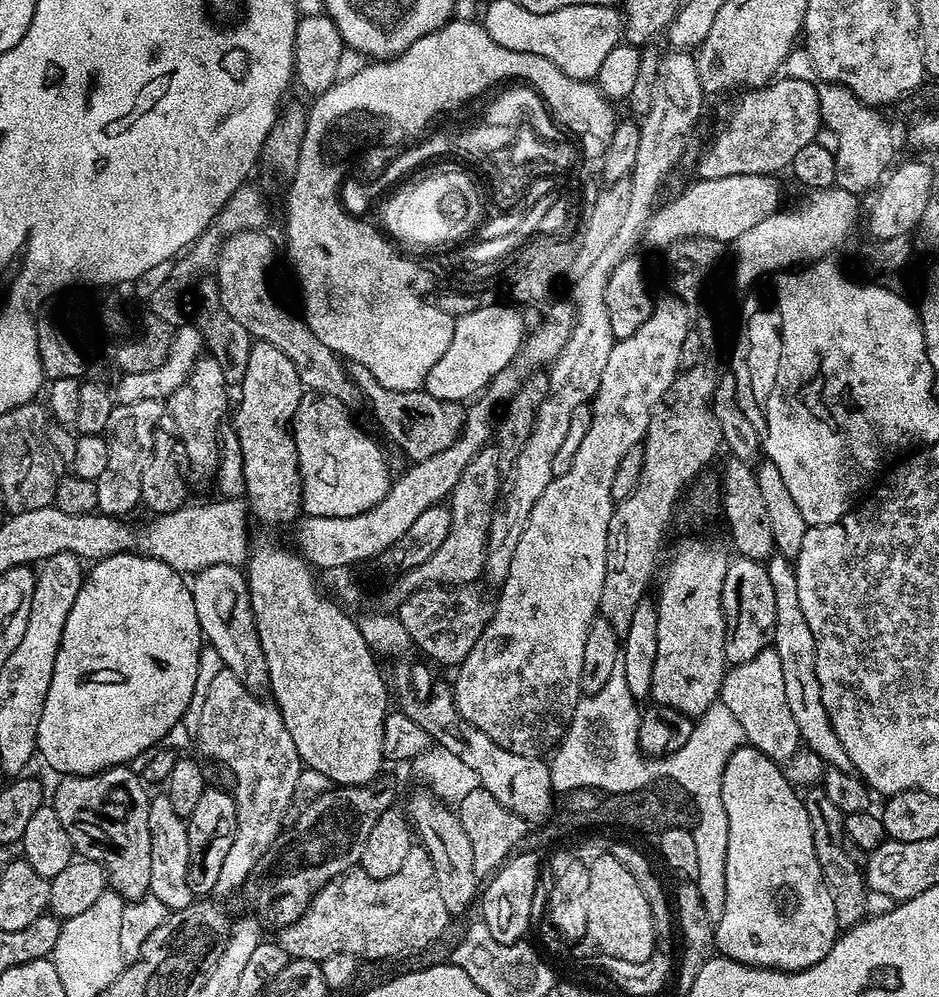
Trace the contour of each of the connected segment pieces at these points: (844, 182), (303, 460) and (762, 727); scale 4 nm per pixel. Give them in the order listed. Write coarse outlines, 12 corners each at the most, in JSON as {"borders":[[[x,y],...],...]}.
{"borders":[[[848,88],[818,91],[838,134],[835,187],[875,189],[894,164],[891,130]],[[338,398],[290,421],[300,503],[350,518],[388,493],[384,452]],[[775,647],[724,674],[747,743],[788,762],[802,741]]]}

